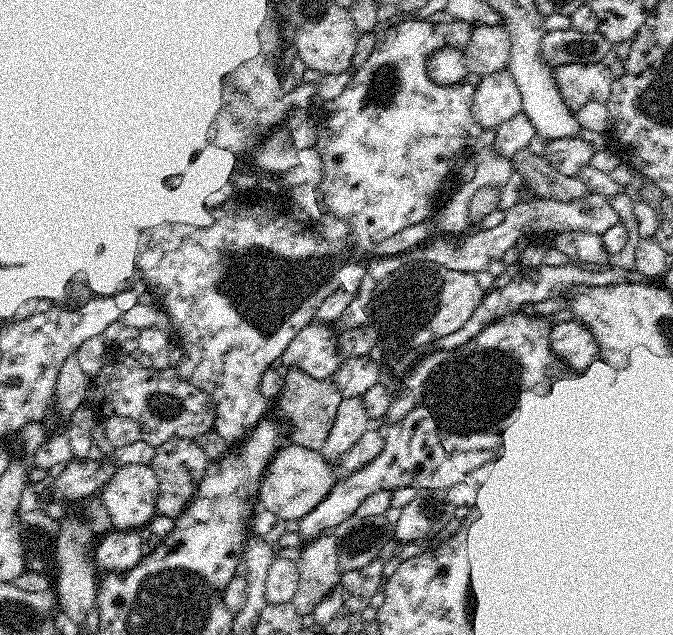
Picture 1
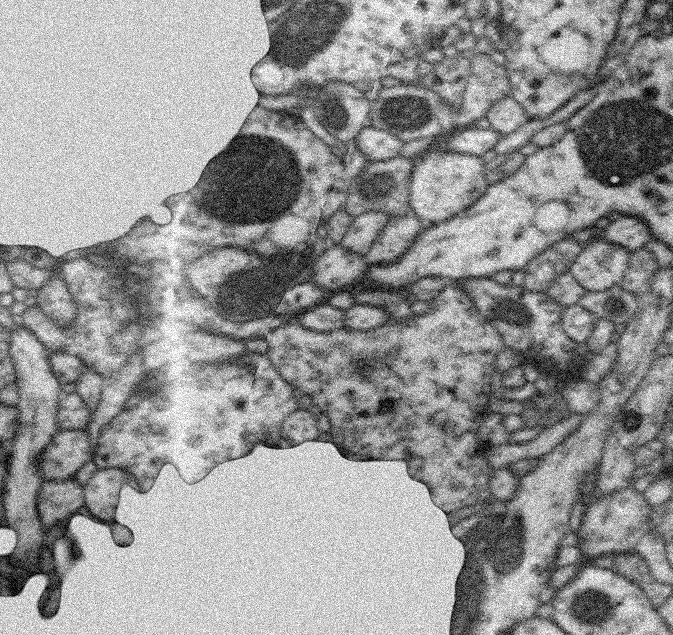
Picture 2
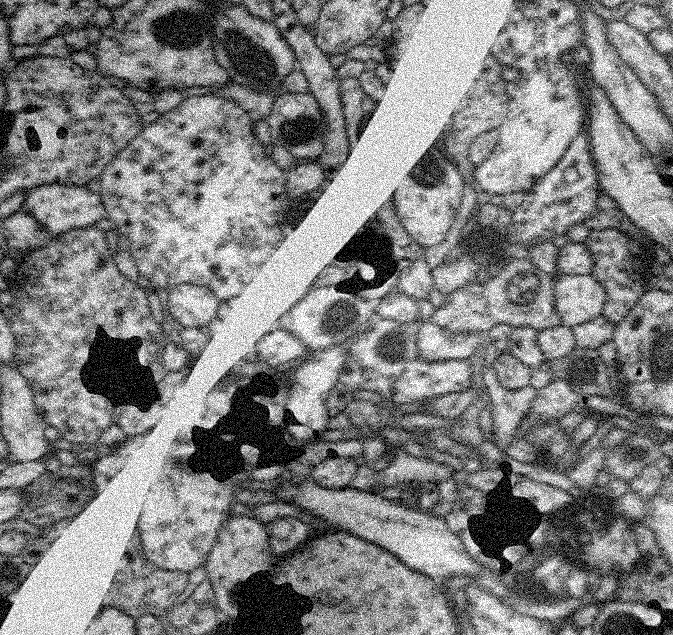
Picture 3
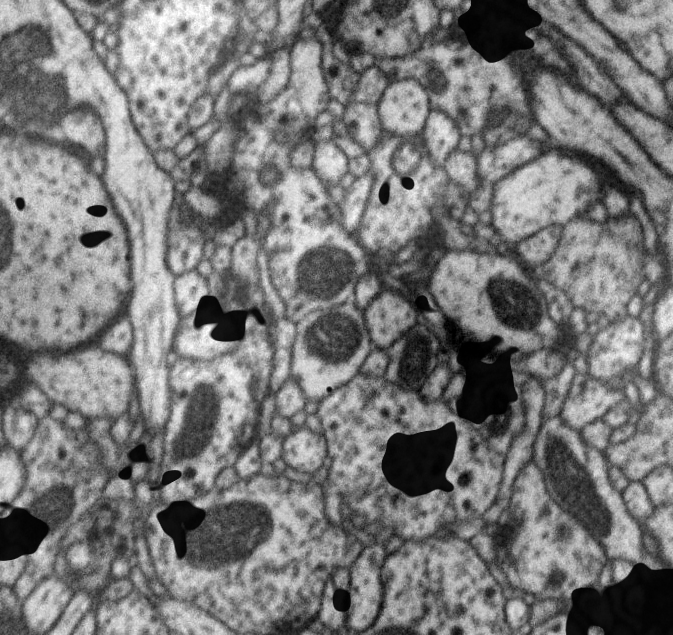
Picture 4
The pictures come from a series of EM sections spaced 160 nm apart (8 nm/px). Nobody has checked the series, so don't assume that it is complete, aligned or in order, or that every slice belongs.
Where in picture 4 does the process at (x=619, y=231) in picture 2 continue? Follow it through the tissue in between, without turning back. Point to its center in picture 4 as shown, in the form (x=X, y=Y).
(x=439, y=136)

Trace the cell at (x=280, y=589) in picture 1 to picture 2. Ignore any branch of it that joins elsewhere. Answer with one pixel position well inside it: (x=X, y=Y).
(x=506, y=116)

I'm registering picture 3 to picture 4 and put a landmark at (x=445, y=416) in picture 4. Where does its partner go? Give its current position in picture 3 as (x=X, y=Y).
(x=252, y=179)

